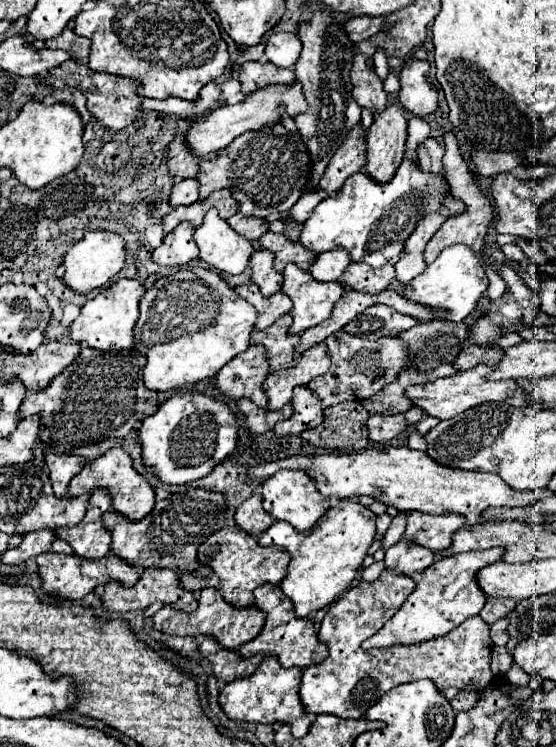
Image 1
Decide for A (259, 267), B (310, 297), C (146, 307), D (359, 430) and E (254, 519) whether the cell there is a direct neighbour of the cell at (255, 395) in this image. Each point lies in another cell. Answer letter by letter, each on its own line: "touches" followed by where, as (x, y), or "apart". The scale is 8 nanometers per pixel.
A: apart
B: apart
C: touches (230, 361)
D: apart
E: apart

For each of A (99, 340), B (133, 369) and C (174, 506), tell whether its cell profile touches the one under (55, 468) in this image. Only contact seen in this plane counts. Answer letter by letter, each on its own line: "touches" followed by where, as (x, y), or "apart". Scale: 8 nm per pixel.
A: apart
B: touches (59, 454)
C: apart

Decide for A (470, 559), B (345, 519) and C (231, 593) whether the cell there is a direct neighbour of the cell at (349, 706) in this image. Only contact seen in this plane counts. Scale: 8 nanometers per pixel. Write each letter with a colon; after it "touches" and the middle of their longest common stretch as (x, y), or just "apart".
A: touches (409, 644)
B: touches (340, 595)
C: apart

